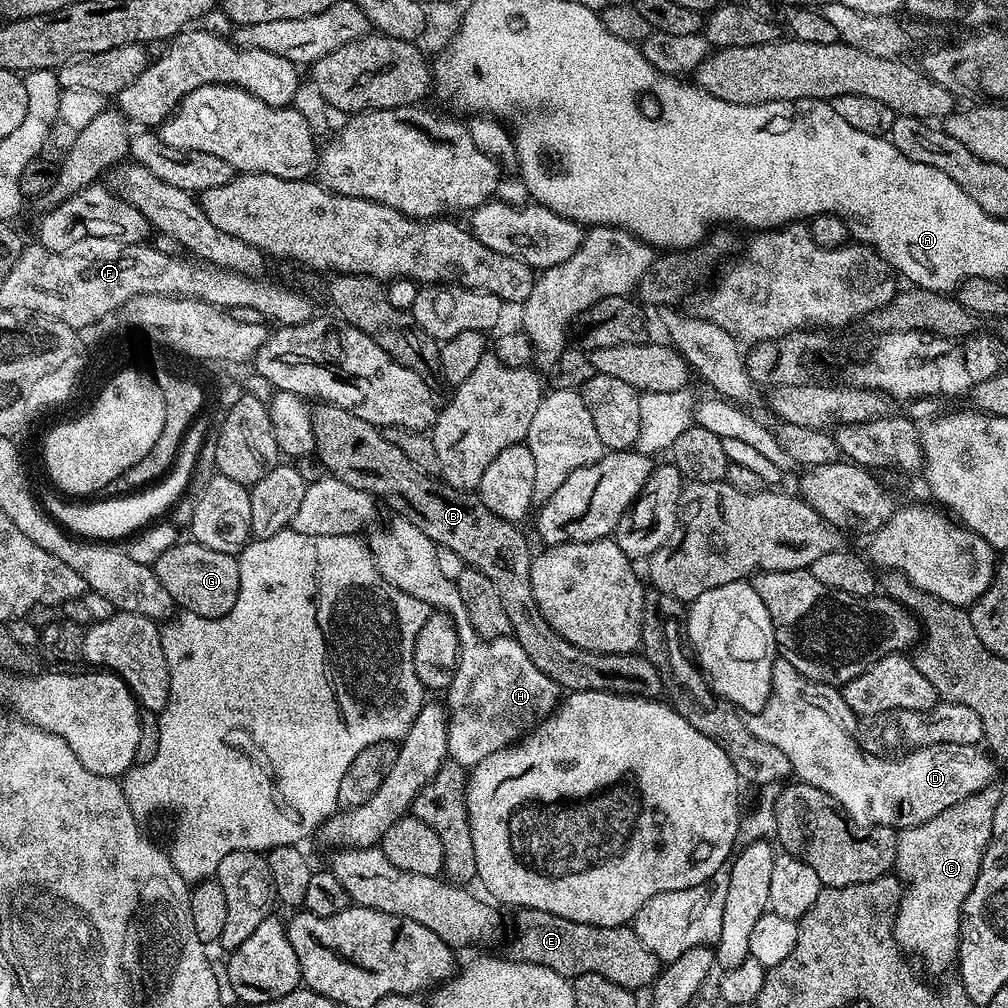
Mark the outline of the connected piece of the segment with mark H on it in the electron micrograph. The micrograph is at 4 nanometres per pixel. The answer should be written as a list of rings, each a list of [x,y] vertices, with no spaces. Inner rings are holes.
[[[396,514],[391,517],[385,528],[380,528],[372,537],[367,537],[366,543],[372,550],[372,557],[376,559],[378,570],[386,582],[390,582],[398,590],[418,598],[428,604],[429,609],[446,612],[452,616],[457,628],[460,653],[457,658],[456,673],[453,682],[446,691],[446,707],[448,710],[448,755],[454,762],[458,762],[466,770],[471,770],[482,758],[490,758],[490,754],[501,752],[515,744],[522,736],[527,736],[537,724],[541,724],[550,713],[556,710],[562,699],[562,689],[554,682],[554,678],[546,678],[534,662],[518,646],[518,642],[511,636],[483,640],[474,630],[470,622],[470,614],[466,614],[466,602],[462,602],[462,594],[458,594],[455,580],[446,578],[438,566],[438,545],[435,544],[414,522]]]

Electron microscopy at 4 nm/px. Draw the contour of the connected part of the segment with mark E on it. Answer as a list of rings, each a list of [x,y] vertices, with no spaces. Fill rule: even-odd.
[[[522,908],[515,913],[516,933],[512,936],[511,955],[529,964],[546,966],[558,974],[575,978],[582,974],[602,974],[610,982],[633,990],[647,989],[662,971],[662,961],[646,950],[632,926],[594,926],[574,922],[546,910]]]

